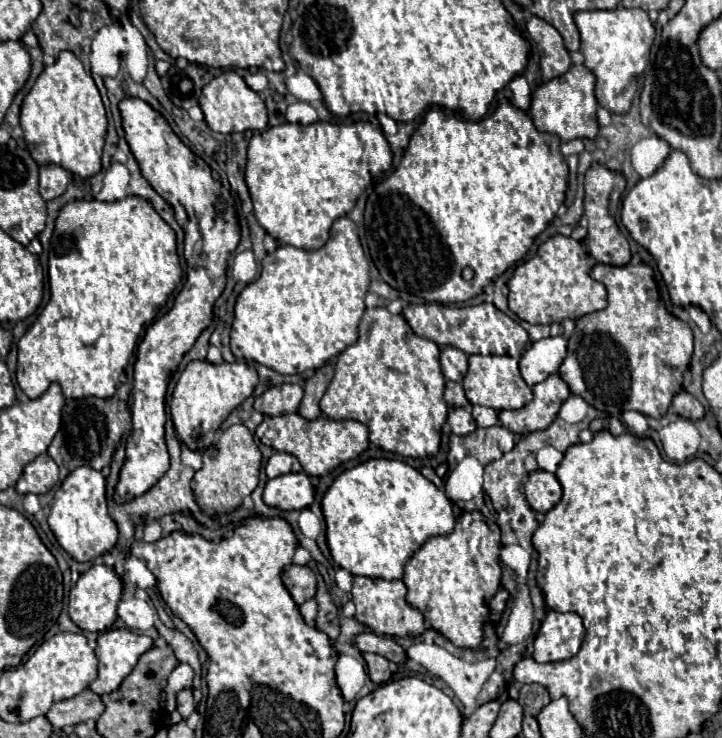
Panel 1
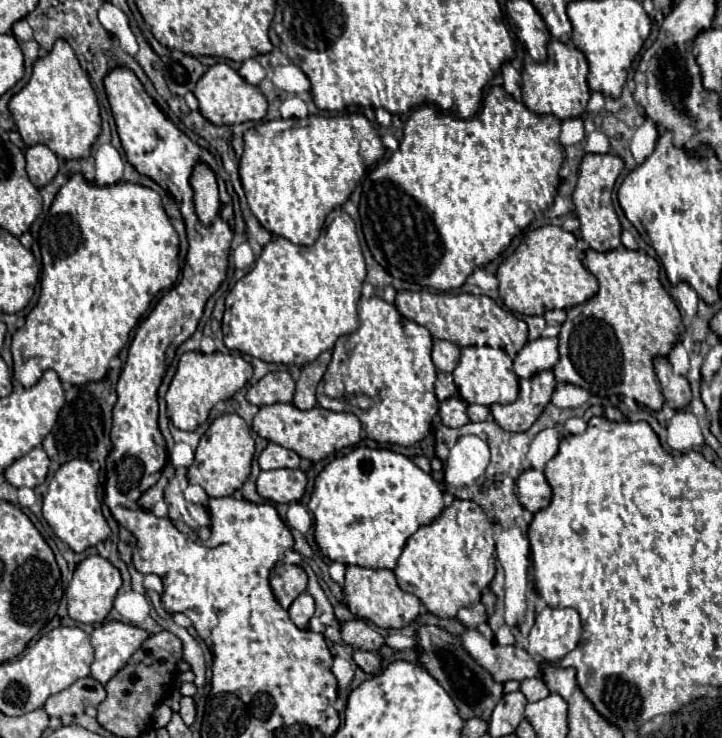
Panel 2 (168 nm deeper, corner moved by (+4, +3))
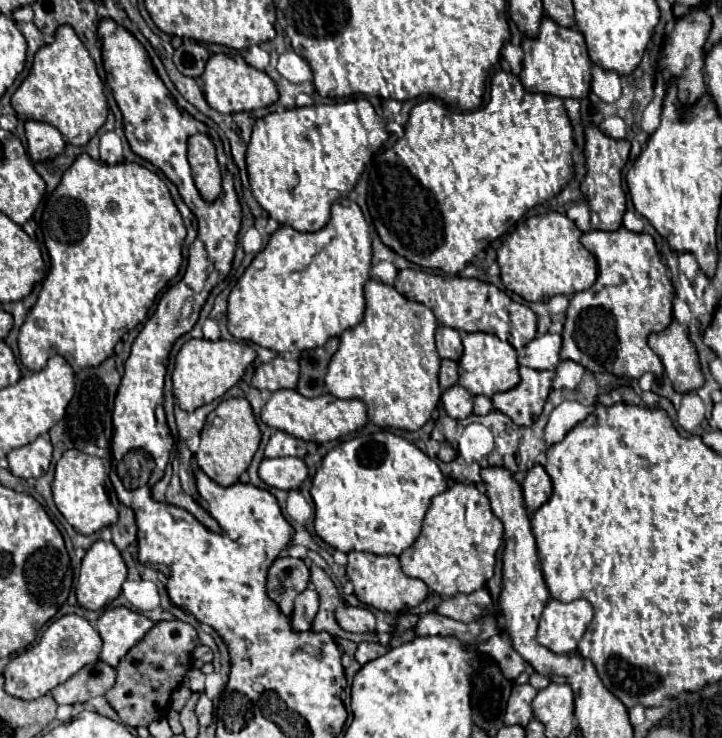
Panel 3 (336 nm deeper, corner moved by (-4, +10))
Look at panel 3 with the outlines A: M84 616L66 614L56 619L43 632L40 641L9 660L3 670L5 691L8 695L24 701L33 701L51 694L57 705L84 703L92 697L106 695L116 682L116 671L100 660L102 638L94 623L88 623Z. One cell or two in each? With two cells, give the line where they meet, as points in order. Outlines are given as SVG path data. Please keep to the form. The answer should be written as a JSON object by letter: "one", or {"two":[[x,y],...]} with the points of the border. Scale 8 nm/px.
{"A":{"two":[[99,660],[80,668],[65,681],[58,684],[50,693]]}}

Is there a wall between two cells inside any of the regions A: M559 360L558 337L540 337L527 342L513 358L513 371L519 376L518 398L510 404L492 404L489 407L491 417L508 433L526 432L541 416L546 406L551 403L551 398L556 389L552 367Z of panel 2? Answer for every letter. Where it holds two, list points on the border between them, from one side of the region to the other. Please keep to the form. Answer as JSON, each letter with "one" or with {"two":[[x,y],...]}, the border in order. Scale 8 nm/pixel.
{"A":{"two":[[551,369],[539,371],[530,377],[521,377],[519,379]]}}

